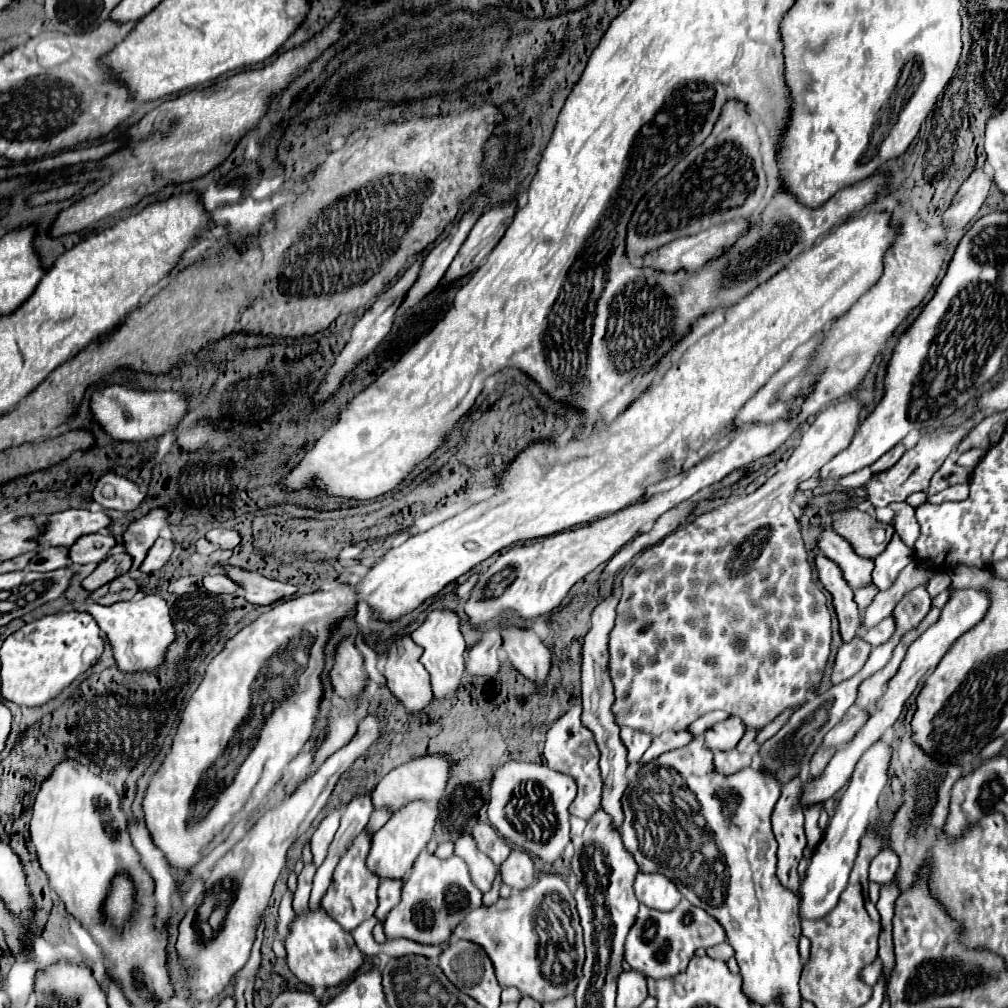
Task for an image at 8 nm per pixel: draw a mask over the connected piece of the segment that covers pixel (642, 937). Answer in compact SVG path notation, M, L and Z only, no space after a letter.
M682 899L672 911L656 911L656 909L648 909L646 905L640 905L640 911L636 915L636 923L632 925L628 939L626 939L626 961L630 963L630 967L634 971L644 973L646 977L654 977L654 979L666 979L666 977L674 977L678 973L682 973L688 965L688 961L694 957L694 951L698 947L712 947L718 943L724 943L720 939L720 923L716 925L716 943L712 941L712 933L714 933L714 921L706 911L694 907L692 903L686 903L686 899Z

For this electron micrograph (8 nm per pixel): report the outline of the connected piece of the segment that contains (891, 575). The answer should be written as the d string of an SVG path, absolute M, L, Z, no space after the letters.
M894 533L894 537L892 537L892 541L888 543L886 551L876 557L876 567L874 567L874 573L872 573L874 585L876 585L880 591L888 589L888 587L894 583L894 579L898 577L898 573L900 573L912 559L914 559L914 551L902 543L902 539L898 537L898 533Z

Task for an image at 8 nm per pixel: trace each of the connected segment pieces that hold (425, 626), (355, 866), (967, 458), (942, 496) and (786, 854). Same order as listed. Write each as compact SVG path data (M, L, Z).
M430 611L426 621L412 633L412 639L416 645L420 645L424 649L424 655L420 659L420 663L426 667L426 671L432 677L432 691L436 699L444 699L452 693L456 693L458 685L460 685L460 677L464 671L464 637L460 633L460 623L458 623L458 615L452 611Z
M364 829L354 839L354 843L346 851L346 855L338 861L338 865L334 869L334 875L332 875L332 883L330 883L326 895L322 897L322 903L320 903L328 911L328 915L334 921L338 921L342 925L342 929L346 929L346 931L352 931L364 919L370 919L376 911L376 905L378 905L376 891L378 891L378 885L380 885L380 879L378 879L378 875L370 873L368 867L366 867L366 855L370 851L370 843L372 843L372 833L368 833Z
M979 448L971 449L963 453L957 460L957 464L963 467L974 468L984 456L985 451Z
M968 483L962 485L952 485L932 497L928 497L930 503L944 503L944 501L964 501L968 497Z
M794 777L790 783L786 783L782 787L782 797L778 799L776 807L774 807L774 813L772 813L772 829L774 829L774 835L776 835L776 841L778 841L778 879L784 887L788 887L790 891L796 891L798 893L798 887L800 887L800 877L798 877L798 861L802 859L802 849L806 847L806 835L804 835L804 813L802 813L802 779L800 777Z

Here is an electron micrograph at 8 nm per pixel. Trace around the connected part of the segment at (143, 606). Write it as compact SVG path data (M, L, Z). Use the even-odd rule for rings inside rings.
M146 595L140 601L122 601L114 605L100 605L94 601L84 601L82 605L70 603L70 609L74 611L86 611L90 613L96 623L104 629L106 637L110 639L114 647L114 659L118 663L118 669L128 671L154 671L162 665L168 645L174 641L176 631L170 619L170 609L166 601L158 595Z

